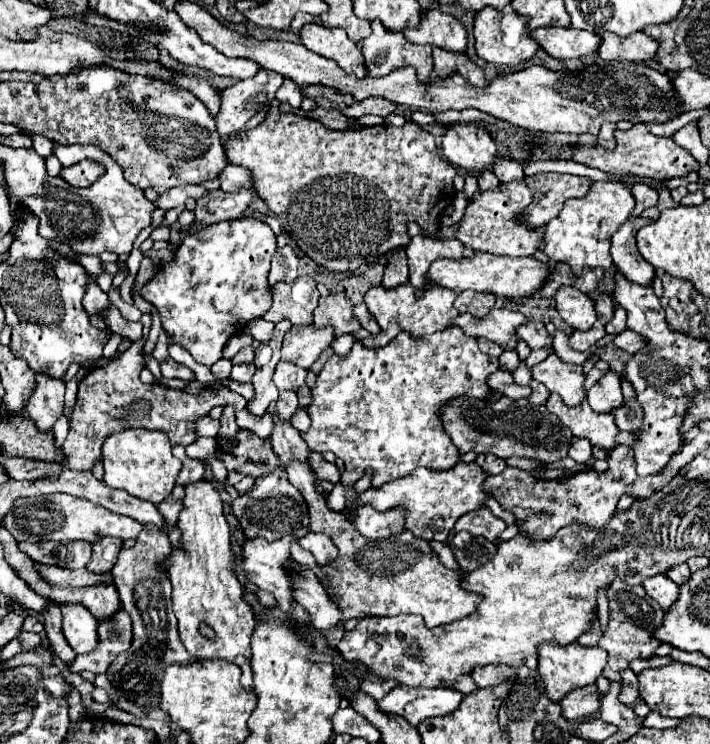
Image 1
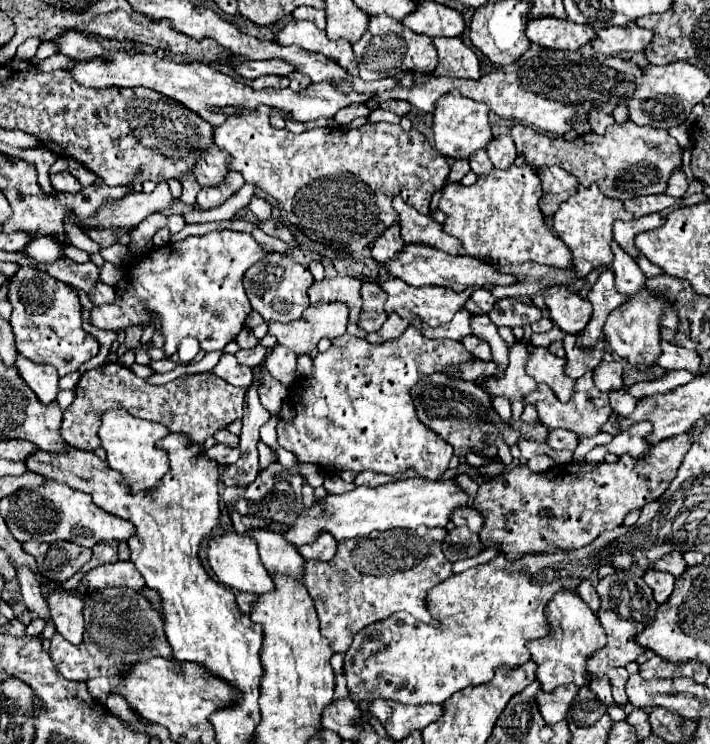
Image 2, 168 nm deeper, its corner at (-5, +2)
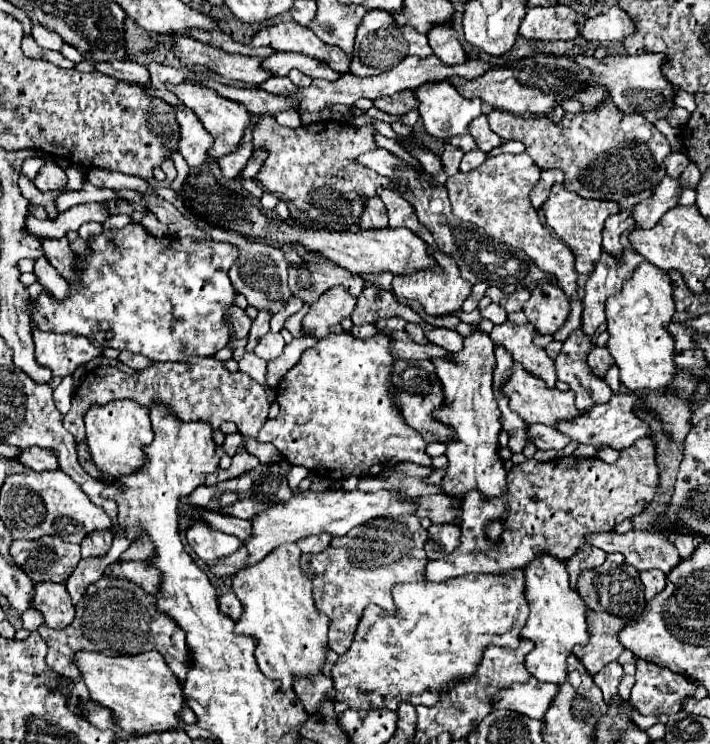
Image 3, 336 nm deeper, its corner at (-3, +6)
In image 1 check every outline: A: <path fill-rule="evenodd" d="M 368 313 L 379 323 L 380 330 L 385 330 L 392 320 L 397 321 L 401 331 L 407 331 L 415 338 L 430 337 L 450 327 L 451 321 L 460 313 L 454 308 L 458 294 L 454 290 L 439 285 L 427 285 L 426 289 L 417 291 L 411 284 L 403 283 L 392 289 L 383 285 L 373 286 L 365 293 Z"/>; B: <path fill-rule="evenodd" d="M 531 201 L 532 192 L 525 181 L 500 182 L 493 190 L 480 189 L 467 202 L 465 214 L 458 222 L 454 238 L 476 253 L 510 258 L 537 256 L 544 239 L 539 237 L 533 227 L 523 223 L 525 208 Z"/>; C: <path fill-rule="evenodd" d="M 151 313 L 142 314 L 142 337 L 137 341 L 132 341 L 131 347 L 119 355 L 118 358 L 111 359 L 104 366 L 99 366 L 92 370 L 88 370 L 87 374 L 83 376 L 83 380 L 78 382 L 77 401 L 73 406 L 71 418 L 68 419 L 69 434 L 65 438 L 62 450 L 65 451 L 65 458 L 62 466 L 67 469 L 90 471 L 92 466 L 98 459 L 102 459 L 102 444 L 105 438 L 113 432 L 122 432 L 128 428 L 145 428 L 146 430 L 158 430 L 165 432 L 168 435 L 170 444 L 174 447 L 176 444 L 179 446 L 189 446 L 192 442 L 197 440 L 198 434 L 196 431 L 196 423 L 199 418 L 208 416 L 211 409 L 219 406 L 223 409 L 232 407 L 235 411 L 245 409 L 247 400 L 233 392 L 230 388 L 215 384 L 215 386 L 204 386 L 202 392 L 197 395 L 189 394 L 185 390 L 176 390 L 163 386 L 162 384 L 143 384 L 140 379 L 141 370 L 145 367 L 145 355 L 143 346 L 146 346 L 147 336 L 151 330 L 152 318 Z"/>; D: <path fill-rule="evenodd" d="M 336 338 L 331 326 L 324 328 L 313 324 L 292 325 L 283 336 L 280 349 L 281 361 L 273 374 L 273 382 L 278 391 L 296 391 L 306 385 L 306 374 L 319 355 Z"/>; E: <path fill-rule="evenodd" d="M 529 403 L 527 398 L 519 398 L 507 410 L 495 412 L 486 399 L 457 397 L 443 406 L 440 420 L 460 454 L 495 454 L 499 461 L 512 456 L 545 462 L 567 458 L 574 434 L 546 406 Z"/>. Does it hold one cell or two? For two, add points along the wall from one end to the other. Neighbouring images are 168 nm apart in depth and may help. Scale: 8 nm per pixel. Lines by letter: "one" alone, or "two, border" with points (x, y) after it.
A: one
B: one
C: one
D: two, border (282, 359), (295, 363), (307, 369)
E: one

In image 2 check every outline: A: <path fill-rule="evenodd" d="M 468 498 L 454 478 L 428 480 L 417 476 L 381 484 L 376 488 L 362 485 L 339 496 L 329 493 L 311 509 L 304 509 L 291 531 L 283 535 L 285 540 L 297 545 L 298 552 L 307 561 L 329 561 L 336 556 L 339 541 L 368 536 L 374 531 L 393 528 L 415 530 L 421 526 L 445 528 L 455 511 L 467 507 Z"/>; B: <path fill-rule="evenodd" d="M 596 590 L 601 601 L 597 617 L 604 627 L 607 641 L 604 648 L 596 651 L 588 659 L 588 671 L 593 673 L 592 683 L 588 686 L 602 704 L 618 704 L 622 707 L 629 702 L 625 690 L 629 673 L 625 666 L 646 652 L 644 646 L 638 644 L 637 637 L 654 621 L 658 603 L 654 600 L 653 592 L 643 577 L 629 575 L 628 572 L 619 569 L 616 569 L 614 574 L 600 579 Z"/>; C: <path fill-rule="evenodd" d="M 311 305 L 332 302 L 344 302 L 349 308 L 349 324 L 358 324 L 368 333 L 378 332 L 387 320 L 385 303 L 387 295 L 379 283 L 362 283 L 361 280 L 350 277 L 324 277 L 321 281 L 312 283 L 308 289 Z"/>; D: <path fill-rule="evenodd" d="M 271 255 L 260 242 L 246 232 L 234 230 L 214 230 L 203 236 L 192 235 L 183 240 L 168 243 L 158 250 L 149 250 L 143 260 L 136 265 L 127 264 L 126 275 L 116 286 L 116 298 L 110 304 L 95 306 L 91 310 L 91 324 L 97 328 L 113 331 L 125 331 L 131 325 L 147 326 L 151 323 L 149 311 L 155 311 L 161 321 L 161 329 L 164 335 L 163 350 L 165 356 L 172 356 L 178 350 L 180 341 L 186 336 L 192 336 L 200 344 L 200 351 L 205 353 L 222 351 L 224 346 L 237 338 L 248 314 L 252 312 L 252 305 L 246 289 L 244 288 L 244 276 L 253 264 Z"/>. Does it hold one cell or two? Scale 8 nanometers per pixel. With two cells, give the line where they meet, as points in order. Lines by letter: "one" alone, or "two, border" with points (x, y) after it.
A: two, border (337, 542), (327, 531), (323, 530), (313, 540), (303, 543), (298, 547)
B: two, border (624, 667), (612, 666), (606, 672), (611, 684), (612, 698), (616, 703)
C: two, border (363, 283), (360, 287), (362, 303), (357, 323)
D: one

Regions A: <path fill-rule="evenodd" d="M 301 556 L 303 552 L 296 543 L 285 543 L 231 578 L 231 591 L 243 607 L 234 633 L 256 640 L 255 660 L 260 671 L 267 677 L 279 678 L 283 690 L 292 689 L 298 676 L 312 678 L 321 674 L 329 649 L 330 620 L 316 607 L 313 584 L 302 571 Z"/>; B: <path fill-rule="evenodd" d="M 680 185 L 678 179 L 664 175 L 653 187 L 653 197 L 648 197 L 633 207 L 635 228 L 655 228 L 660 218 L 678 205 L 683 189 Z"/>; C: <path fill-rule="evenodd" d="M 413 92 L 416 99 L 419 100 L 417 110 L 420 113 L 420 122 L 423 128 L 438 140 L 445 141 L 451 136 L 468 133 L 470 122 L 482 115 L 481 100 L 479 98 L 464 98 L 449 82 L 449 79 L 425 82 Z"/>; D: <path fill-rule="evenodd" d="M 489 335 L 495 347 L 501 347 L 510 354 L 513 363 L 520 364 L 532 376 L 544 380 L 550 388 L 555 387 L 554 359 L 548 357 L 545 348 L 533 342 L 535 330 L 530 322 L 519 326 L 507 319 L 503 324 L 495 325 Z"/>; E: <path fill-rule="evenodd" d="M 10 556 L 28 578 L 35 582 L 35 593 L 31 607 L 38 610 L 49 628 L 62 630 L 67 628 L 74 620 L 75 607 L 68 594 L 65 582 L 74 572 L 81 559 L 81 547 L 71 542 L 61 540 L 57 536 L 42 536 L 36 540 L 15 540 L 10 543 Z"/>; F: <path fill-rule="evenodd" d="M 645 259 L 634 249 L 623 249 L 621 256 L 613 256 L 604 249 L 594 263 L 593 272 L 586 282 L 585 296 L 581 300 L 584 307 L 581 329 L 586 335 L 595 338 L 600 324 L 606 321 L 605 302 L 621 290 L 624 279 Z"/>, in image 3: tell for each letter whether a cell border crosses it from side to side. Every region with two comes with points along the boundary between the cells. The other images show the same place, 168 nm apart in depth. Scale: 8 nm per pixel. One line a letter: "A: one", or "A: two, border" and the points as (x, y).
A: one
B: one
C: one
D: one
E: two, border (35, 583), (40, 581), (64, 583)
F: one

